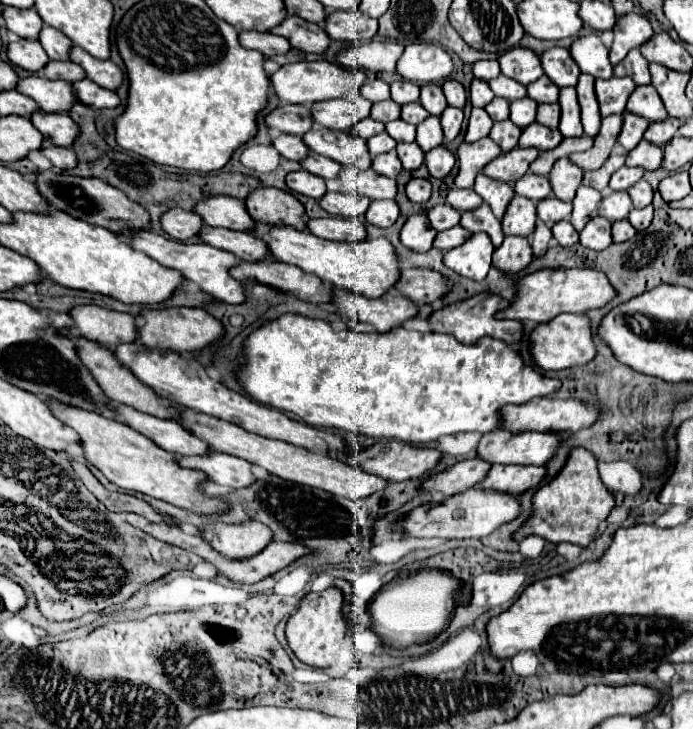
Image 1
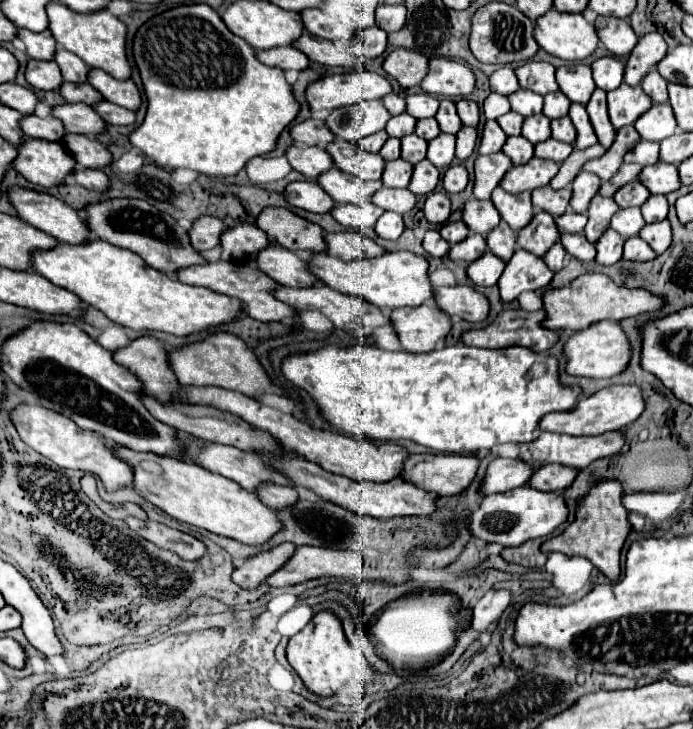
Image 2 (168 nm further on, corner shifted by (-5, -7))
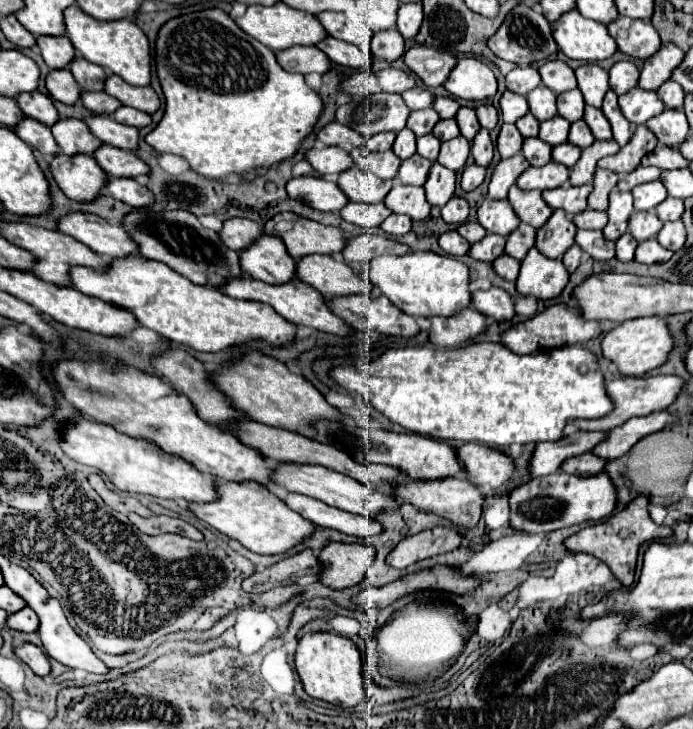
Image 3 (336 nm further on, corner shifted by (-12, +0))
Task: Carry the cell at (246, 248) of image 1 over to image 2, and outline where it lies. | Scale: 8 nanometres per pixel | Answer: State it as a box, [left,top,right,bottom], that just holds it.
[255,246,319,288]

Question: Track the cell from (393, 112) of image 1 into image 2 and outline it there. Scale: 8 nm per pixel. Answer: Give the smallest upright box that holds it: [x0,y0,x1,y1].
[385,114,417,138]

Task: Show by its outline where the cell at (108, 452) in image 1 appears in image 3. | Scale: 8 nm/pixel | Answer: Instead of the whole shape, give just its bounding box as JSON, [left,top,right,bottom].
[188,481,314,555]

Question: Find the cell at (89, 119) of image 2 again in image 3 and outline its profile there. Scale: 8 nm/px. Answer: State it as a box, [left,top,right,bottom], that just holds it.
[84,113,138,151]

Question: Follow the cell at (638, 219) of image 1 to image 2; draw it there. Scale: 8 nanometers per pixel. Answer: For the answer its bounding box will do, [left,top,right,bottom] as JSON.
[639,220,671,254]

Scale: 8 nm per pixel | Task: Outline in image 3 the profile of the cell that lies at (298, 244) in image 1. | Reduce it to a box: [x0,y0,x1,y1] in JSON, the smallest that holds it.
[362,251,470,317]

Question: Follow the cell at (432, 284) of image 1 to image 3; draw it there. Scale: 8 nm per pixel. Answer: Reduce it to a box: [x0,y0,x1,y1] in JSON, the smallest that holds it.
[472,287,514,321]

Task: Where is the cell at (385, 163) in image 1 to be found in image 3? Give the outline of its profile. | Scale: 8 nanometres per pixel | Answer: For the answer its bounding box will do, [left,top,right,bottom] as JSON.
[398,153,430,185]

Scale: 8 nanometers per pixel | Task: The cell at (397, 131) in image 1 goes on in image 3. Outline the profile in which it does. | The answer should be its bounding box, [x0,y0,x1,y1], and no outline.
[416,133,440,161]

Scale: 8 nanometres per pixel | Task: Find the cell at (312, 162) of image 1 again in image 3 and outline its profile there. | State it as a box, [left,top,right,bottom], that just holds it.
[338,165,394,203]

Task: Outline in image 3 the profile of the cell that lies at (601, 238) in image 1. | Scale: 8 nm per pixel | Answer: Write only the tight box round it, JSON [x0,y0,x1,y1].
[616,233,638,261]

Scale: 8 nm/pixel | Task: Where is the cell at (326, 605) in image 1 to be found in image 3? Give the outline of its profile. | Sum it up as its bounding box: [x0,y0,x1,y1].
[296,631,364,707]

